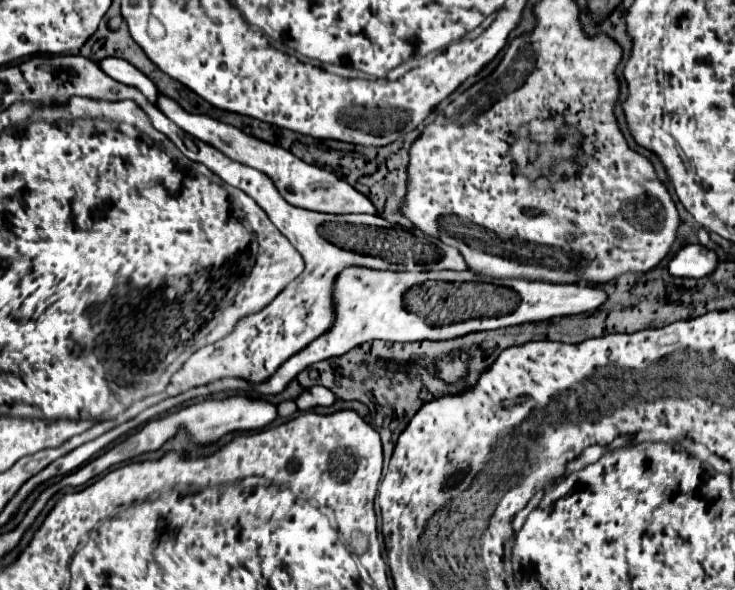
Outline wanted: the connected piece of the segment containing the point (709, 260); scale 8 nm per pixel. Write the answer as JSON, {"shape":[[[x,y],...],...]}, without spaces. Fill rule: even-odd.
{"shape":[[[688,244],[668,264],[672,276],[680,278],[704,278],[718,268],[718,254],[702,244]]]}

